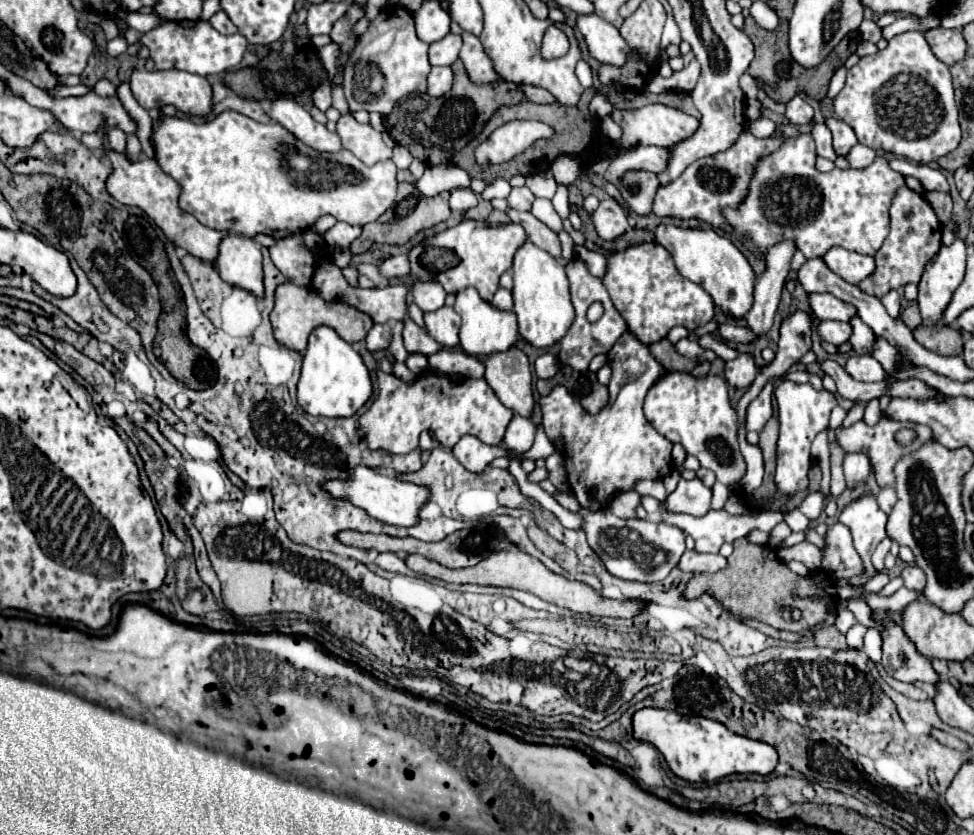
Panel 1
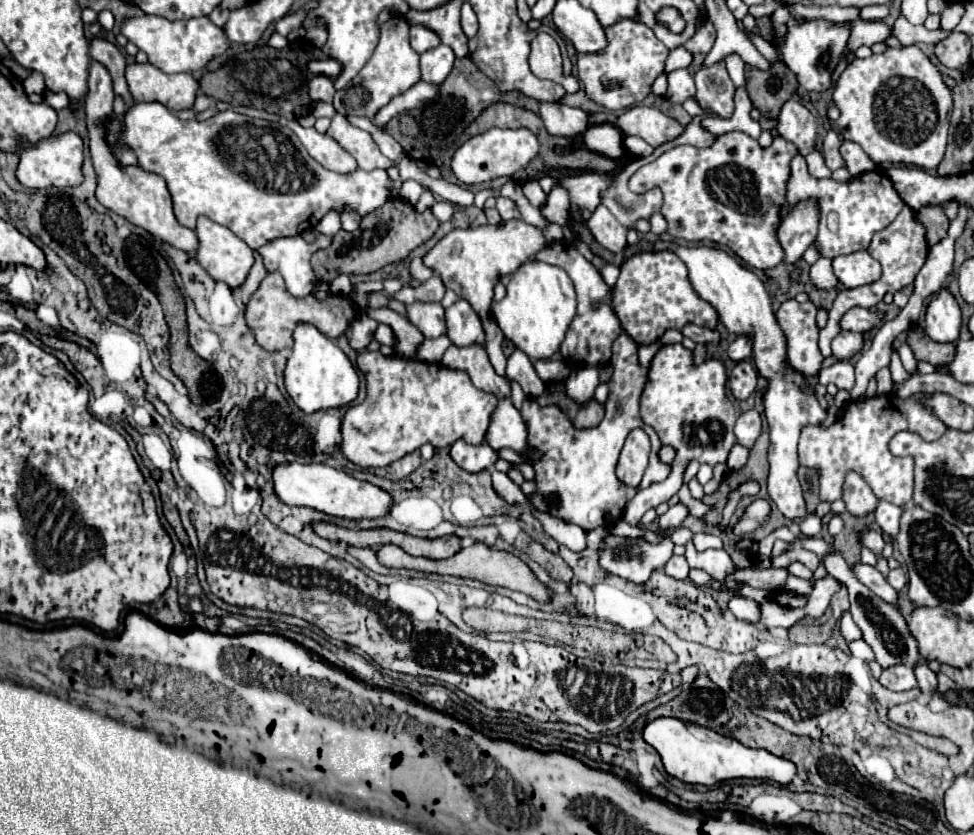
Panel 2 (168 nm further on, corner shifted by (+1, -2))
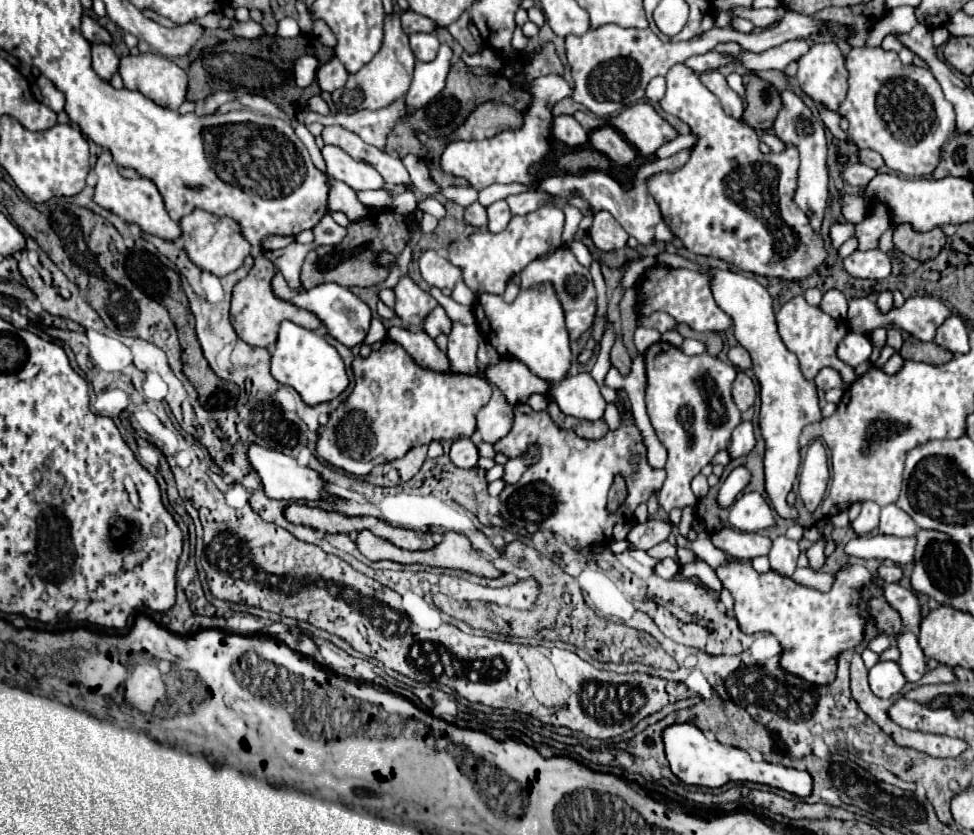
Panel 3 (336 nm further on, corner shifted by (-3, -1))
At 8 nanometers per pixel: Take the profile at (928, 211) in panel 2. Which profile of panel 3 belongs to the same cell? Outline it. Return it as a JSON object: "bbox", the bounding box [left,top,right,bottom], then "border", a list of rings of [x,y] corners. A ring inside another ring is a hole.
{"bbox":[893,224,947,262],"border":[[[901,224],[893,232],[893,244],[903,256],[911,256],[919,262],[935,258],[945,246],[947,238],[941,228],[931,232],[915,232],[909,224]]]}

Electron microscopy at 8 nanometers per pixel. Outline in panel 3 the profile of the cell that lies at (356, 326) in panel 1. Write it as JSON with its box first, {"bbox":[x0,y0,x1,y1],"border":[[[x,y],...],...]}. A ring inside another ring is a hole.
{"bbox":[229,248,321,348],"border":[[[251,248],[251,256],[255,258],[253,262],[253,268],[249,270],[249,274],[239,280],[235,286],[233,286],[233,294],[231,294],[231,310],[229,310],[229,316],[231,316],[231,324],[233,324],[233,330],[237,332],[237,336],[251,344],[251,346],[261,346],[261,348],[269,348],[275,344],[275,336],[277,336],[277,330],[279,330],[279,322],[283,320],[291,320],[295,322],[297,326],[303,326],[303,328],[309,328],[309,330],[315,330],[321,326],[321,320],[311,314],[311,312],[303,312],[301,308],[295,308],[293,304],[287,304],[283,300],[275,300],[275,296],[271,296],[271,290],[269,290],[269,282],[271,282],[271,272],[273,272],[273,264],[267,262],[267,258],[263,256],[263,250],[261,248]]]}

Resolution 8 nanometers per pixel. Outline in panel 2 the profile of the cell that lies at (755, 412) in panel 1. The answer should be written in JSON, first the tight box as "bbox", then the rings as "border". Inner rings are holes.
{"bbox":[735,409,761,449],"border":[[[749,409],[749,411],[741,413],[741,417],[737,419],[737,425],[735,425],[737,441],[751,449],[751,445],[759,437],[759,433],[761,433],[761,413],[757,409]]]}

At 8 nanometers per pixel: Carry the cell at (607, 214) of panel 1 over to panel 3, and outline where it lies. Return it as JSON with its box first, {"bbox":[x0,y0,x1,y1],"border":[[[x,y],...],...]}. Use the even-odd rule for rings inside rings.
{"bbox":[589,212,627,250],"border":[[[597,212],[593,216],[593,226],[589,230],[589,236],[599,250],[619,250],[627,244],[627,232],[623,226],[609,214],[609,212]]]}

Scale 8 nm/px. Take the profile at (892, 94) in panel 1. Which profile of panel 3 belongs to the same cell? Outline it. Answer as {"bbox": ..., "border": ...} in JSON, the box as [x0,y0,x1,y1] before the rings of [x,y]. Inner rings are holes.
{"bbox":[839,46,955,176],"border":[[[881,46],[869,48],[851,48],[845,56],[845,66],[849,70],[849,92],[847,100],[841,104],[839,114],[849,120],[849,138],[861,148],[875,150],[883,156],[891,170],[897,170],[903,176],[929,176],[933,174],[939,162],[939,150],[949,138],[949,132],[955,130],[955,110],[953,104],[945,100],[939,82],[929,68],[905,66],[901,64],[897,52],[883,50]]]}

